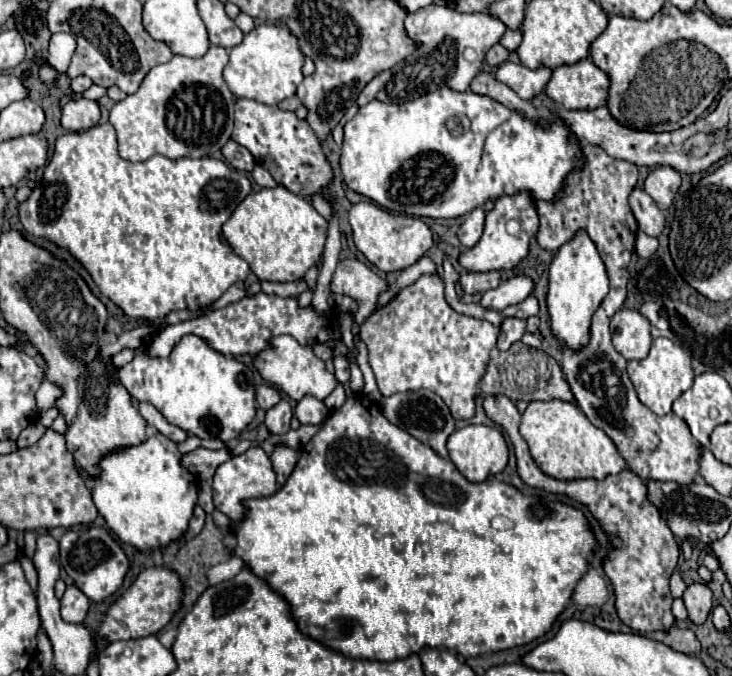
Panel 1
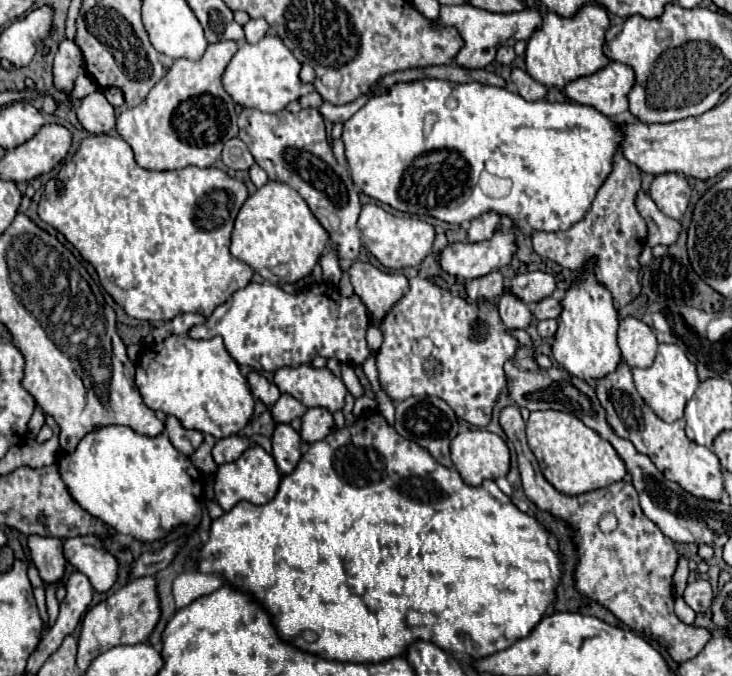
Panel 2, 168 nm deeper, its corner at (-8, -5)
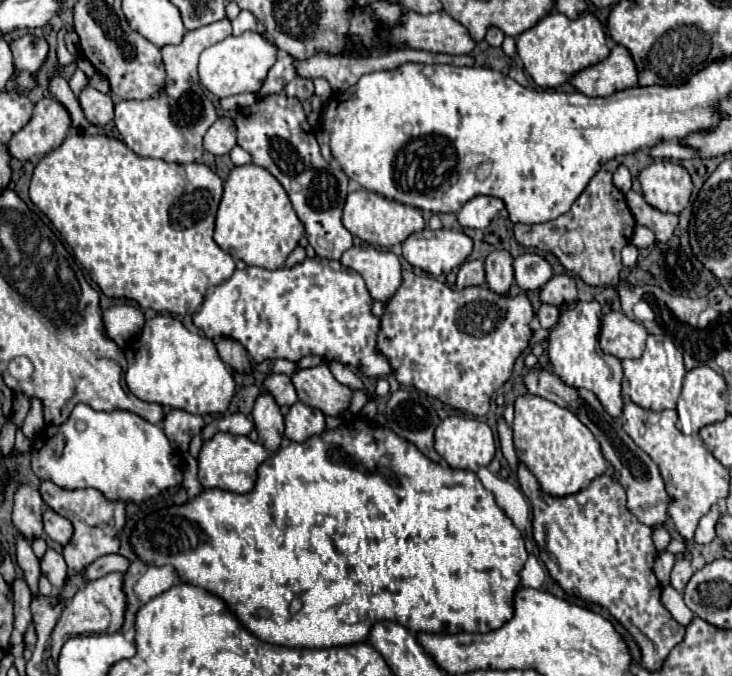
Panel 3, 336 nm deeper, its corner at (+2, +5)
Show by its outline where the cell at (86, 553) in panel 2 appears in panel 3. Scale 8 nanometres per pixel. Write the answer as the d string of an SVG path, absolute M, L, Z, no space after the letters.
M47 508L43 512L43 524L45 524L45 534L51 540L59 542L61 546L67 546L73 542L73 524L67 518L63 518Z

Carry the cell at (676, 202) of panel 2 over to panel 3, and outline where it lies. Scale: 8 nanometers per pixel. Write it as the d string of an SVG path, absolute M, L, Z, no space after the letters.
M657 160L641 170L641 190L645 200L661 210L679 214L691 198L691 176L679 164Z

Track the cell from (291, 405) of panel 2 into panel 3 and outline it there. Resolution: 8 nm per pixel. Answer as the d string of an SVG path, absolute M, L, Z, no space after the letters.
M271 374L263 382L263 392L271 394L279 406L291 406L297 402L295 388L291 384L291 378L285 374Z

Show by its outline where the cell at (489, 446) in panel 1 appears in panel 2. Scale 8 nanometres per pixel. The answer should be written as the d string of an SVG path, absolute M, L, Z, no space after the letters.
M483 428L457 434L451 440L451 460L457 472L461 474L461 478L471 486L479 486L483 480L495 480L509 472L509 448L505 440Z

